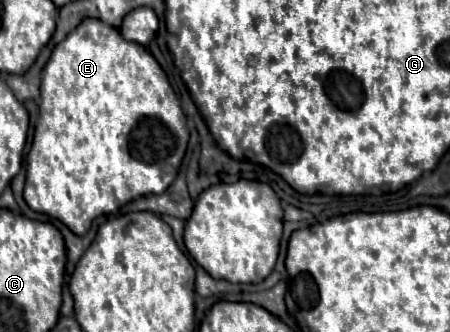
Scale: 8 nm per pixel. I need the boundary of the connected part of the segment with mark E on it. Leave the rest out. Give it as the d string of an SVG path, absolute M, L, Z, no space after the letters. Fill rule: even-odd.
M86 18L62 40L40 84L40 118L26 160L26 204L66 224L76 236L84 236L92 220L116 212L120 206L148 194L162 194L174 182L188 144L186 116L156 58L136 42L126 42L120 32L100 20Z

